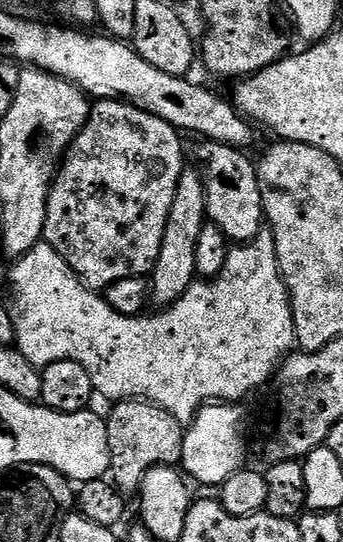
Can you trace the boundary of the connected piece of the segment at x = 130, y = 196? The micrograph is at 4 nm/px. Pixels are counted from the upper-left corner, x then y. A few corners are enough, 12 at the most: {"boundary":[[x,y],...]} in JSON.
{"boundary":[[95,100],[42,243],[85,287],[155,271],[180,129]]}

